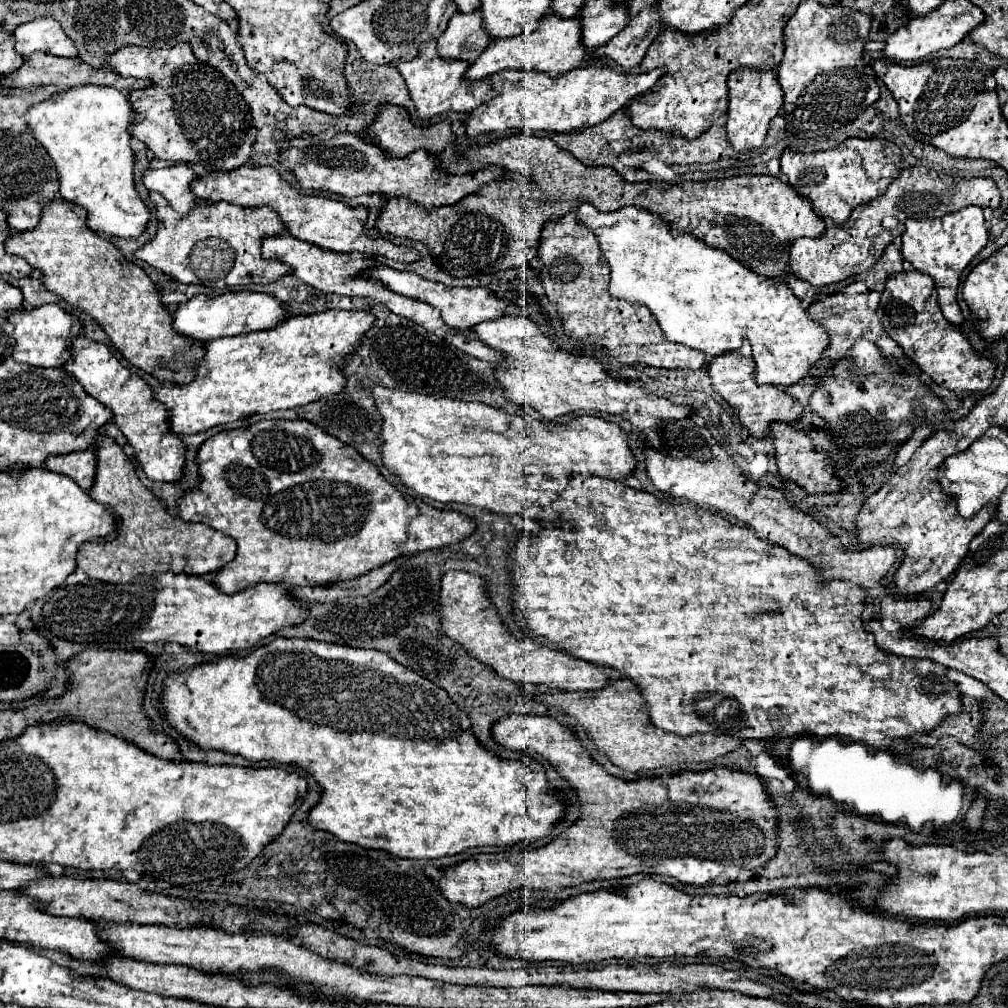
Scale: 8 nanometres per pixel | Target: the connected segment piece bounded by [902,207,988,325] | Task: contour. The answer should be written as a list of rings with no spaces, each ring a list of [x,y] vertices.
[[[966,207],[946,217],[930,221],[916,221],[916,219],[906,221],[906,231],[902,235],[902,255],[906,261],[914,265],[916,271],[934,277],[940,309],[952,325],[964,323],[964,315],[958,307],[958,301],[952,301],[952,297],[956,297],[958,291],[960,275],[972,261],[972,257],[986,247],[986,243],[988,243],[988,231],[984,225],[982,207]]]

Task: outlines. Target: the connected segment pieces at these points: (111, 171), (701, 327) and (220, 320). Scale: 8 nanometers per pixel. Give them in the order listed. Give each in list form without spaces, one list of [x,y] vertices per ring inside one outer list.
[[[76,87],[58,93],[58,97],[50,97],[38,105],[34,105],[26,113],[32,135],[46,147],[50,157],[56,163],[56,171],[60,175],[60,195],[64,201],[78,203],[88,211],[88,225],[104,237],[124,237],[136,239],[140,237],[150,223],[150,209],[140,199],[134,187],[134,151],[130,147],[130,131],[128,127],[142,121],[142,115],[132,109],[128,93],[112,89],[112,87]]]
[[[588,203],[576,207],[578,221],[594,231],[600,241],[602,255],[610,263],[610,295],[616,299],[640,301],[644,303],[656,321],[660,323],[666,337],[674,343],[688,345],[692,349],[704,351],[706,355],[724,355],[742,345],[744,339],[750,341],[756,363],[758,383],[772,383],[778,387],[790,387],[804,377],[810,377],[810,369],[818,363],[822,353],[828,349],[830,337],[826,329],[814,319],[810,319],[802,301],[794,297],[792,289],[784,283],[784,279],[756,275],[752,269],[730,257],[726,251],[706,245],[702,239],[692,233],[670,233],[670,223],[660,219],[650,211],[642,211],[636,207],[624,207],[612,213],[602,213]]]
[[[238,291],[238,293],[224,293],[216,297],[196,295],[188,303],[180,305],[174,313],[174,329],[190,339],[198,341],[212,341],[218,337],[228,335],[246,335],[252,331],[266,331],[276,327],[288,319],[284,303],[266,293],[252,293],[252,291]]]

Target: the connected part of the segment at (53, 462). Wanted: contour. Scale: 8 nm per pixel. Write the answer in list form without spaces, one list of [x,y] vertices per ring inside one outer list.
[[[88,449],[88,451],[68,453],[68,455],[56,455],[46,461],[46,469],[68,475],[80,485],[80,489],[88,493],[96,479],[96,453]]]

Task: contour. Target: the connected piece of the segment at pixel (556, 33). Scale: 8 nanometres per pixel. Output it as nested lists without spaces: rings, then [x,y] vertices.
[[[548,13],[540,19],[540,27],[532,33],[522,33],[508,39],[494,39],[486,47],[486,51],[470,65],[470,69],[466,71],[466,77],[474,81],[474,79],[500,73],[504,69],[532,69],[532,71],[542,71],[546,75],[558,77],[576,67],[586,67],[598,57],[604,57],[604,55],[590,51],[588,47],[582,45],[582,23],[578,21],[578,17],[564,19],[560,15]]]

